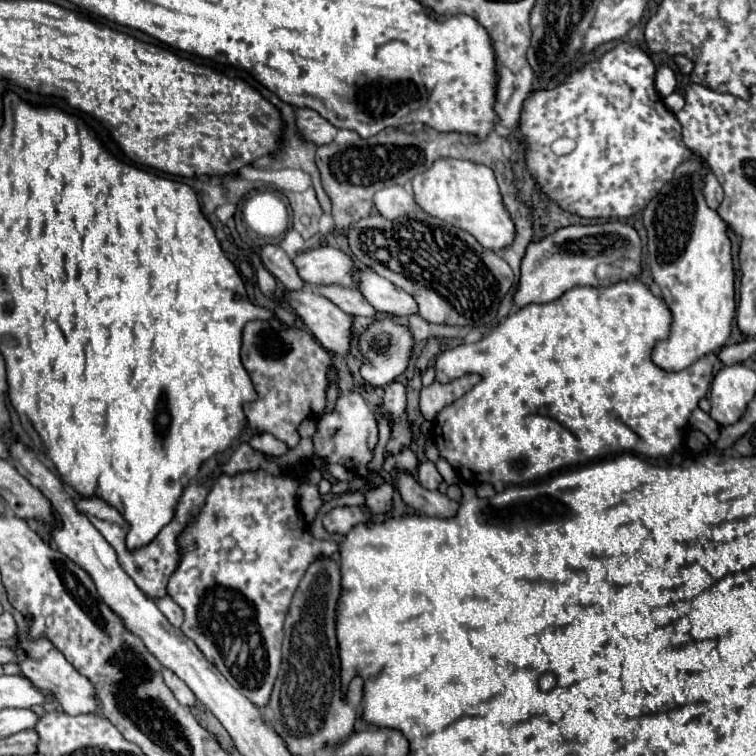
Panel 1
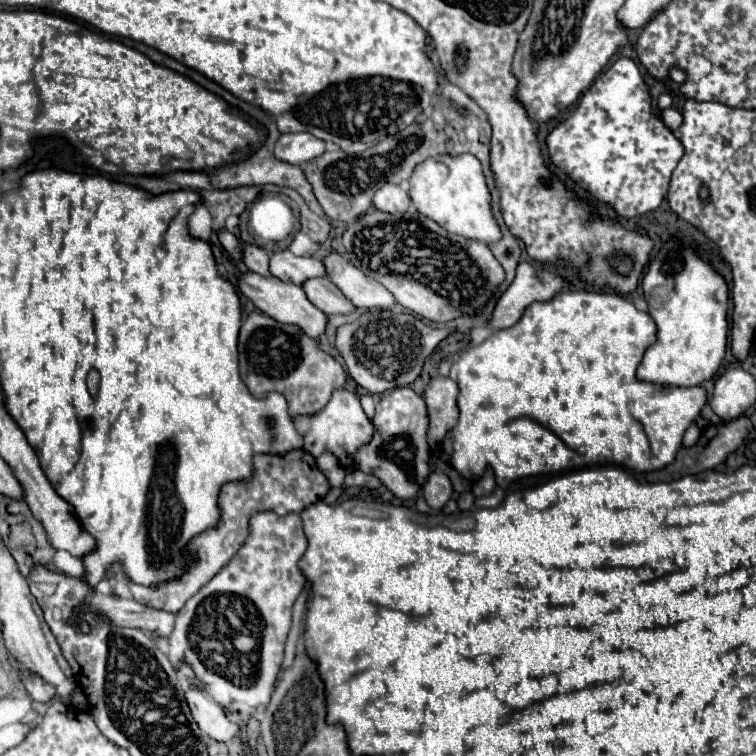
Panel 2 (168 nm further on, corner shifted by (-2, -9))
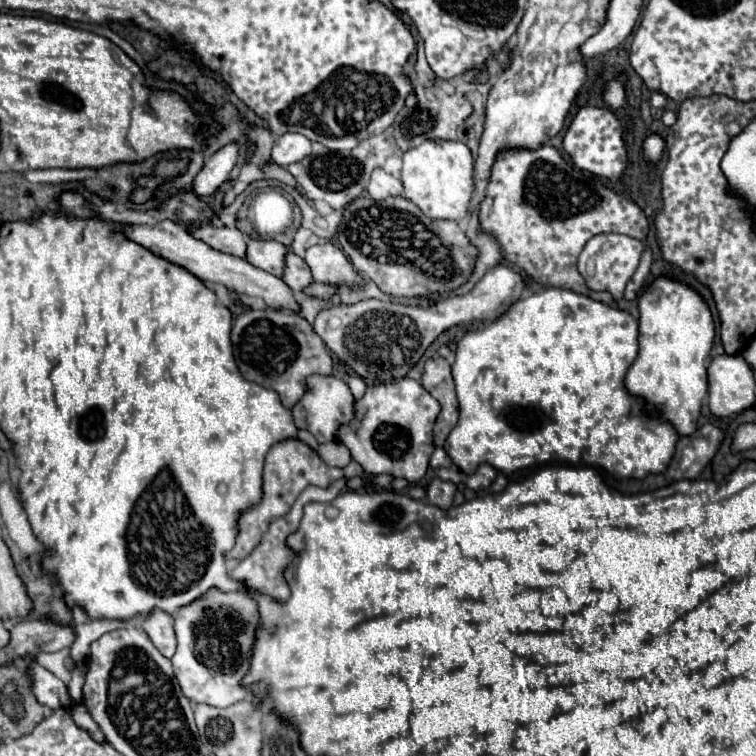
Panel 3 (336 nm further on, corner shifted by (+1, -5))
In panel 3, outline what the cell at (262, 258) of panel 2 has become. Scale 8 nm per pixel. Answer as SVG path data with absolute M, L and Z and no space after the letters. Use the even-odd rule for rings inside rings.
M204 224L198 226L192 236L200 238L202 242L206 242L208 246L212 246L214 250L244 258L246 256L246 238L238 228L214 228L212 224Z

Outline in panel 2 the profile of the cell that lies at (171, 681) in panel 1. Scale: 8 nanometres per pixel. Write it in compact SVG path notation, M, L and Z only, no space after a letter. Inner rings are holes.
M187 690L185 698L187 698L187 704L191 708L195 722L199 724L199 728L203 730L205 736L227 744L229 740L233 740L239 734L241 724L231 722L227 712L221 710L221 706L215 704L213 700L209 700L203 692Z

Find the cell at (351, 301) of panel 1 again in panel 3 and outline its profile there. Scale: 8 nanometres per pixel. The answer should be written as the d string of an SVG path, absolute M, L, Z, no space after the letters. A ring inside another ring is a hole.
M298 254L286 256L286 272L284 272L282 280L284 280L294 292L304 292L304 290L314 282L308 264L306 264Z

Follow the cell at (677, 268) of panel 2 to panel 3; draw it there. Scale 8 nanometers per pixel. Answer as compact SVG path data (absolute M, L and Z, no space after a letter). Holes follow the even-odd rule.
M658 276L648 290L640 296L638 302L640 308L640 350L638 358L630 366L626 374L626 388L630 394L644 398L648 412L658 412L664 420L674 424L676 432L680 436L688 436L698 428L698 416L702 400L708 392L708 380L706 380L706 360L710 356L714 338L716 338L716 326L712 312L706 304L706 300L686 282L674 280L670 276Z

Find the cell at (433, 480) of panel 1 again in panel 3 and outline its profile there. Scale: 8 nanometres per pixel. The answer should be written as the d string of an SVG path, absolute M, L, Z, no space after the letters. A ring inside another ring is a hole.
M438 476L432 478L432 482L428 484L428 494L426 494L426 500L442 510L448 510L452 506L452 498L454 498L454 492L456 492L456 484L452 482L444 482L440 480Z

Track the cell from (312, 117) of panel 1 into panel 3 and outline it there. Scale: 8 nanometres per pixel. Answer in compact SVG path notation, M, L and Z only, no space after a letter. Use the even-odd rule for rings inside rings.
M286 132L280 138L276 138L272 148L272 160L286 168L288 164L294 164L302 158L306 158L312 152L312 142L296 132Z

